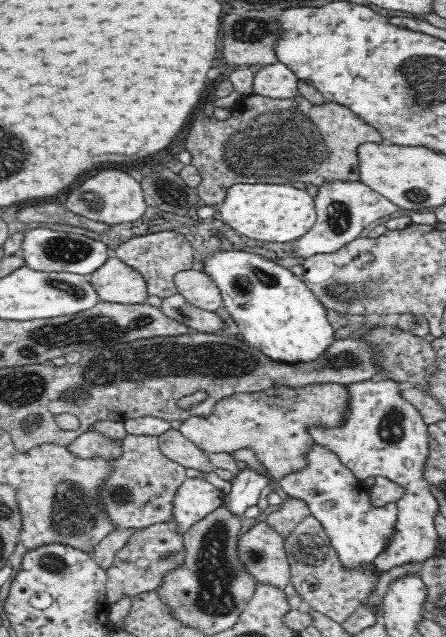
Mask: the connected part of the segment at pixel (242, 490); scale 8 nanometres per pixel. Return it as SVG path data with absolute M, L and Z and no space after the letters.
M247 464L246 469L242 469L239 475L235 476L231 486L231 492L225 498L226 507L238 517L245 517L245 511L250 506L258 504L258 498L262 490L274 481L265 468L261 473L252 470Z

